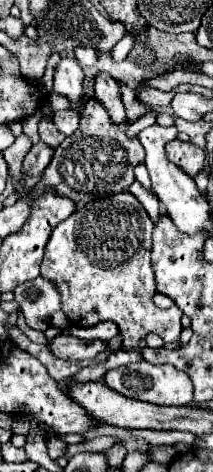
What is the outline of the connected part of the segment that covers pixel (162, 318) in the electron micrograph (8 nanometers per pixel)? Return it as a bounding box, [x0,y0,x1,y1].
[42,193,182,347]

